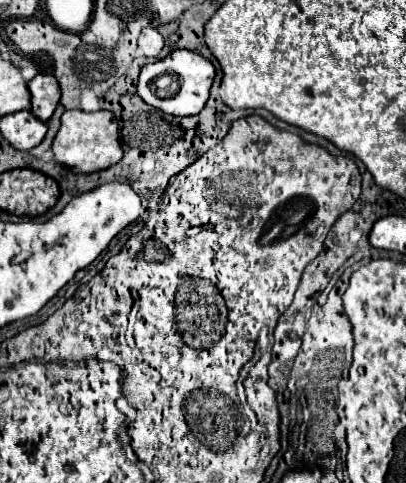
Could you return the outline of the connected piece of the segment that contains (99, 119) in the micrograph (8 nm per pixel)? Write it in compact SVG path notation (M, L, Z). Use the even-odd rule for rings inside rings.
M69 110L65 112L61 116L61 126L55 134L51 150L53 150L55 162L67 168L77 168L73 172L91 174L91 172L99 172L99 170L113 166L123 156L123 150L119 144L119 126L117 126L113 112L109 110L99 110L99 112Z

